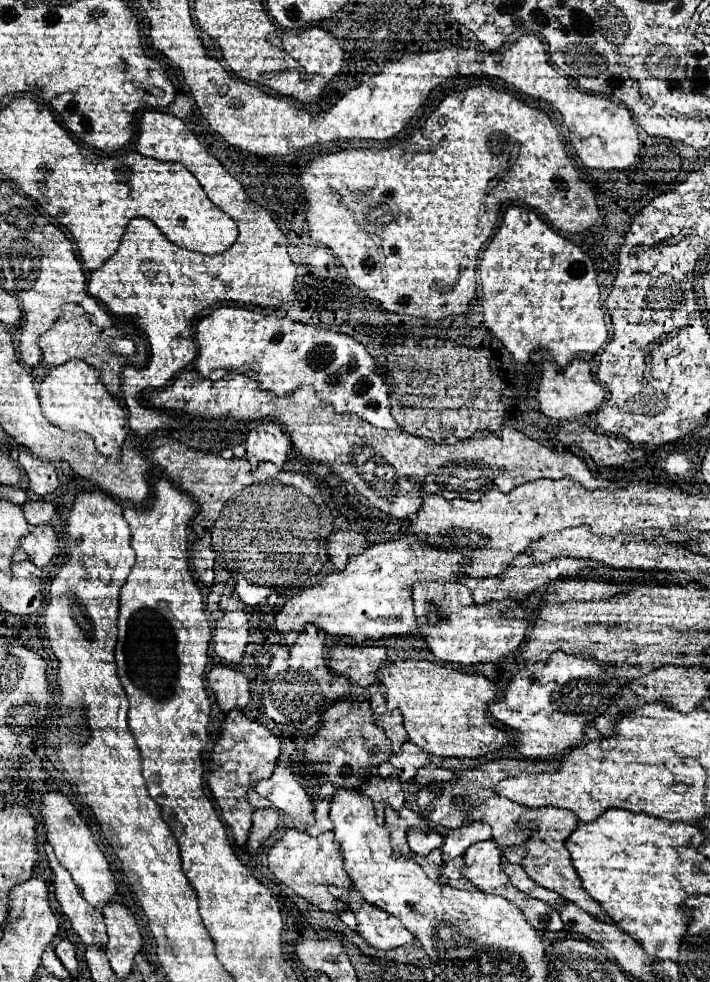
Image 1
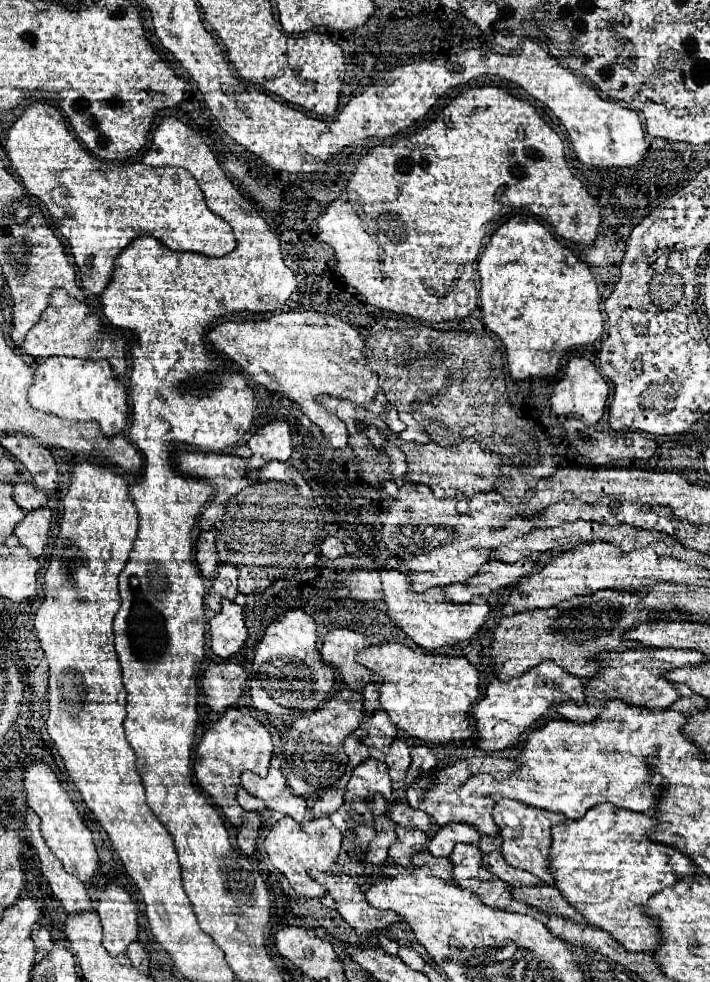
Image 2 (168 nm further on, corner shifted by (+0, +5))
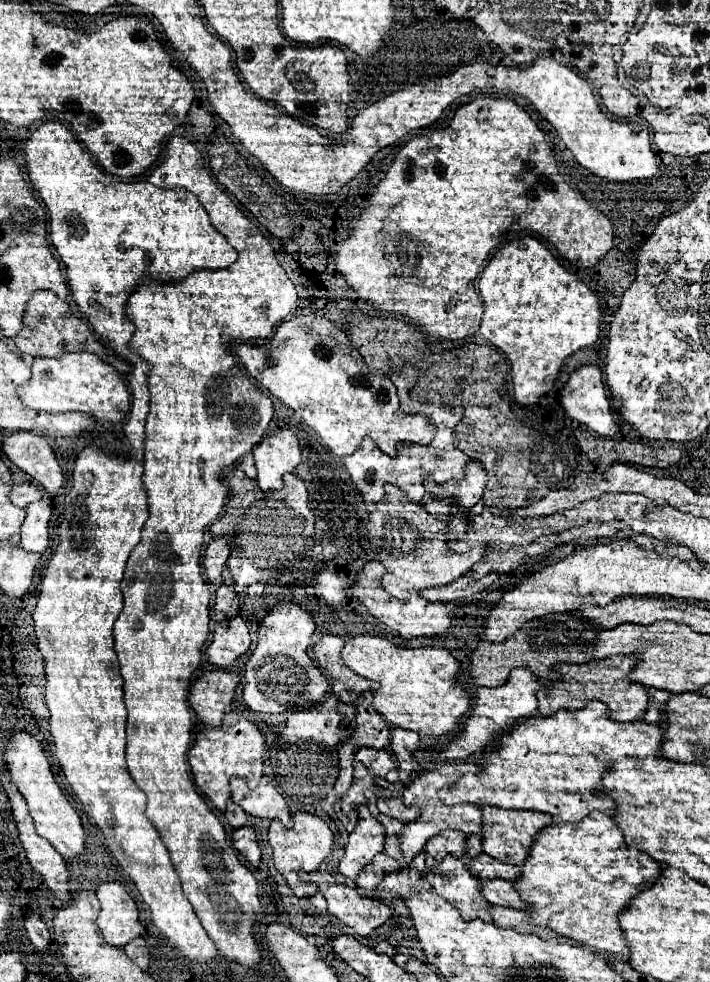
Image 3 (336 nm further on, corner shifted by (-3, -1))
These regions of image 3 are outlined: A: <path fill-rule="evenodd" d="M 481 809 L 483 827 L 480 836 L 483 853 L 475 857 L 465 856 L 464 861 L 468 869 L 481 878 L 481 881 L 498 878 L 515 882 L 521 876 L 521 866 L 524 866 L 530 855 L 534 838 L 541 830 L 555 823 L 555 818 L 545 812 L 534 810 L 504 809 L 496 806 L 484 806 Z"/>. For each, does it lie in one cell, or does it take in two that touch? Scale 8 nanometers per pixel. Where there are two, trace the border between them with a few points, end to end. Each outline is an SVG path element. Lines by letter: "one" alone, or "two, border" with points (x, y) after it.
A: two, border (483, 853), (488, 853), (496, 860), (520, 867)

